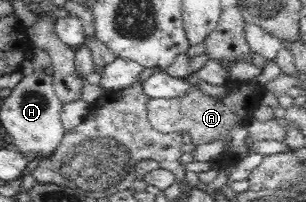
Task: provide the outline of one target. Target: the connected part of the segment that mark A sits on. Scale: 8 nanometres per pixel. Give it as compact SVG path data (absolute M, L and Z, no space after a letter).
M229 80L223 84L226 91L219 97L209 97L199 88L199 84L193 84L193 89L185 93L183 97L175 99L150 98L147 101L148 116L150 124L157 131L164 134L191 136L193 146L212 143L217 139L224 142L224 152L219 155L220 159L231 160L227 156L227 145L229 145L229 133L235 125L245 125L252 117L253 110L260 104L261 80L235 81Z

